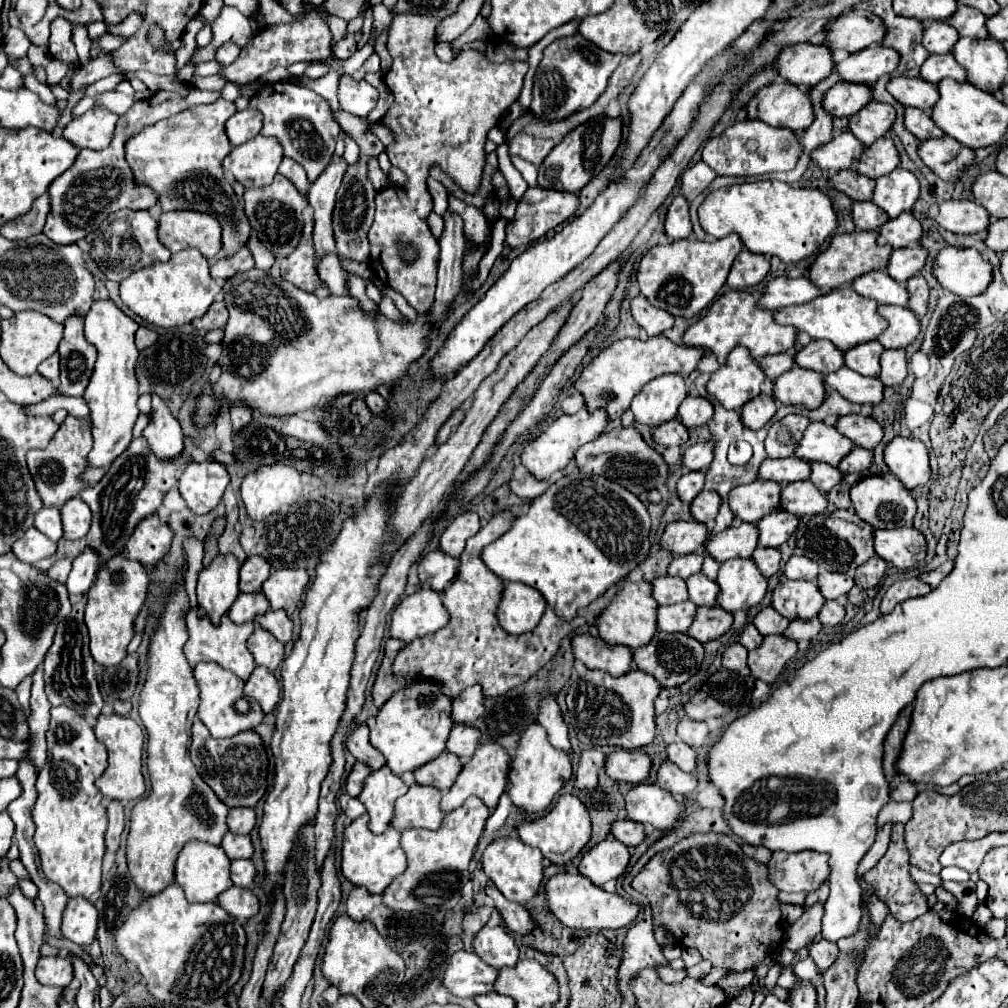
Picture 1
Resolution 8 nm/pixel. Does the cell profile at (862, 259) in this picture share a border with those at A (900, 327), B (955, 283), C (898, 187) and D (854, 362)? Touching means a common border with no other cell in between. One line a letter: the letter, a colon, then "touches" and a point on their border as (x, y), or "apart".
A: apart
B: apart
C: apart
D: apart

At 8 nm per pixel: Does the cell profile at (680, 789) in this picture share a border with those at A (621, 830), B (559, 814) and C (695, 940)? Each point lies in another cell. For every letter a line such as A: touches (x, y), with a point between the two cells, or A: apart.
A: apart
B: apart
C: apart

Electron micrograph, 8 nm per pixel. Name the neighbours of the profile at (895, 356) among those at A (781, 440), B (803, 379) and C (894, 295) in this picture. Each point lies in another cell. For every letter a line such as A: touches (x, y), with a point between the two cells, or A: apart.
A: apart
B: apart
C: apart

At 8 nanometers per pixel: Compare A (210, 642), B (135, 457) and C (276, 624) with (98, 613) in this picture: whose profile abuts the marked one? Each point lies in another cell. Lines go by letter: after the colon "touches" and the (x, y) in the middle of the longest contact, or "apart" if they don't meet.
A: apart
B: touches (110, 558)
C: apart

